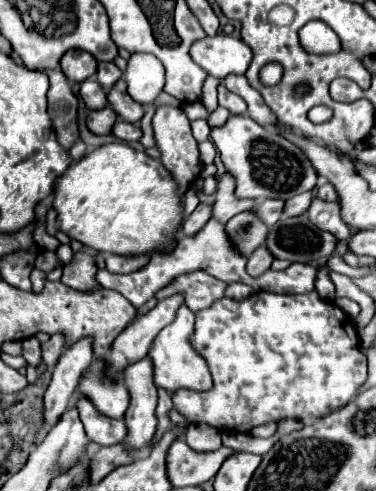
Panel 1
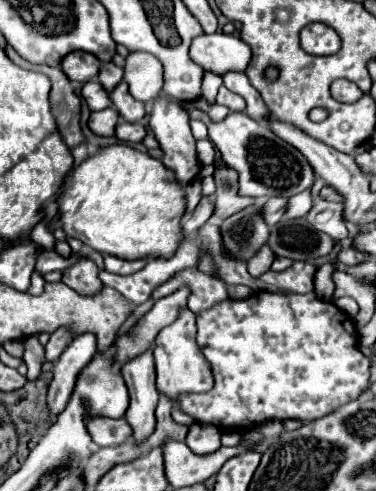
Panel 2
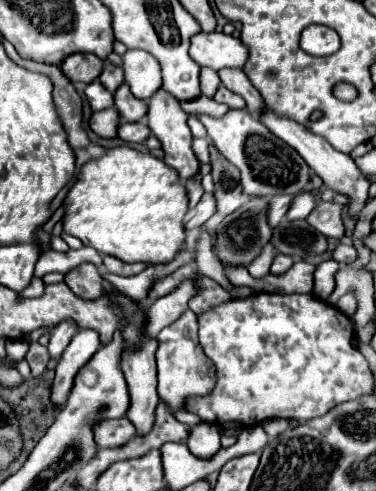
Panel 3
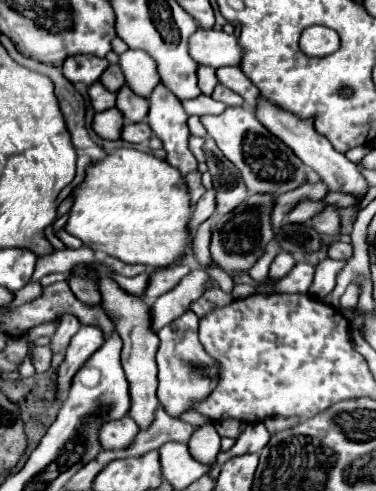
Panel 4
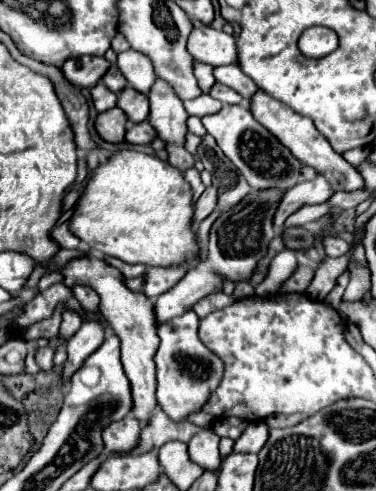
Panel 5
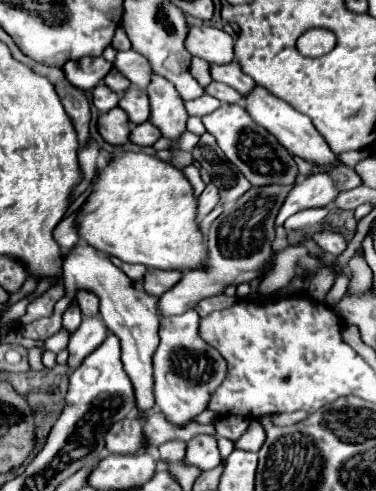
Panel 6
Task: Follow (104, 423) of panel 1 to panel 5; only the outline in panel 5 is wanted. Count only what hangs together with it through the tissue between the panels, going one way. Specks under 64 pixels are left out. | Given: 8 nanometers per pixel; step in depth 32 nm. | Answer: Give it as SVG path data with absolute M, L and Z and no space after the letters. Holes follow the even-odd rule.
M126 416L124 420L110 424L102 434L106 450L114 454L130 454L138 444L140 430L142 430L140 422L132 416Z

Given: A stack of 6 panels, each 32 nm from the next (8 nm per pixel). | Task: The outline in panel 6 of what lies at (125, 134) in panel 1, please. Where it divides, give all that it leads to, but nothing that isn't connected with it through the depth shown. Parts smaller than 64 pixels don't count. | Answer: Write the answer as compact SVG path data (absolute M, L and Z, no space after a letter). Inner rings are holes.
M142 122L138 126L132 126L132 132L130 132L130 140L138 146L152 146L160 136L162 136L160 130L154 128L152 122Z

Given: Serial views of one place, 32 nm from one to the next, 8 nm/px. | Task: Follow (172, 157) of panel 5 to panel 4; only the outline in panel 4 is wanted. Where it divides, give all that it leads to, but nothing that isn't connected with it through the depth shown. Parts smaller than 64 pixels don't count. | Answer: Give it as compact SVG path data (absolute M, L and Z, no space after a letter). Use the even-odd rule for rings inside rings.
M160 82L152 94L148 96L150 112L148 124L152 132L164 142L166 162L186 176L188 172L196 170L196 158L188 150L188 136L190 130L186 126L188 114L182 108L182 102Z

